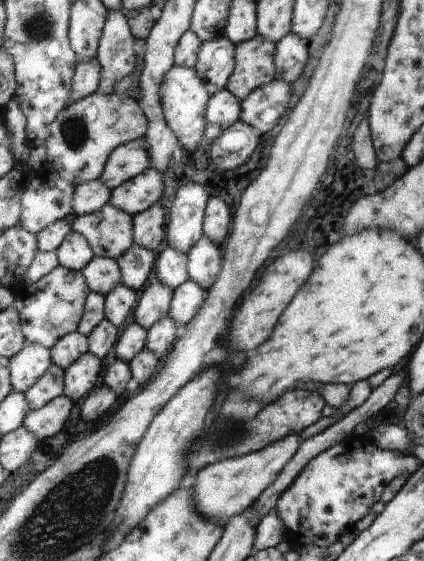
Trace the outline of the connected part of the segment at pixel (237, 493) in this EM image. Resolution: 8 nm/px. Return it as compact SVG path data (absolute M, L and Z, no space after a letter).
M288 433L283 440L278 440L261 451L248 453L234 460L224 460L220 464L206 466L198 472L194 480L193 493L196 496L196 504L200 512L206 512L205 517L214 519L226 526L228 520L246 512L254 505L258 497L276 480L284 465L296 454L301 445L302 436L296 433Z

